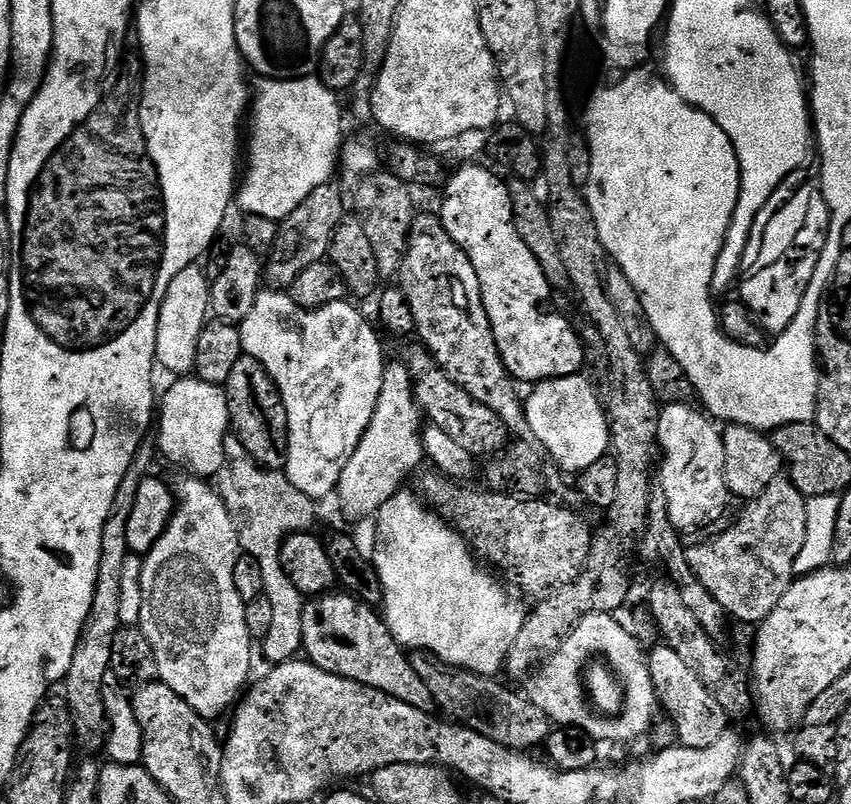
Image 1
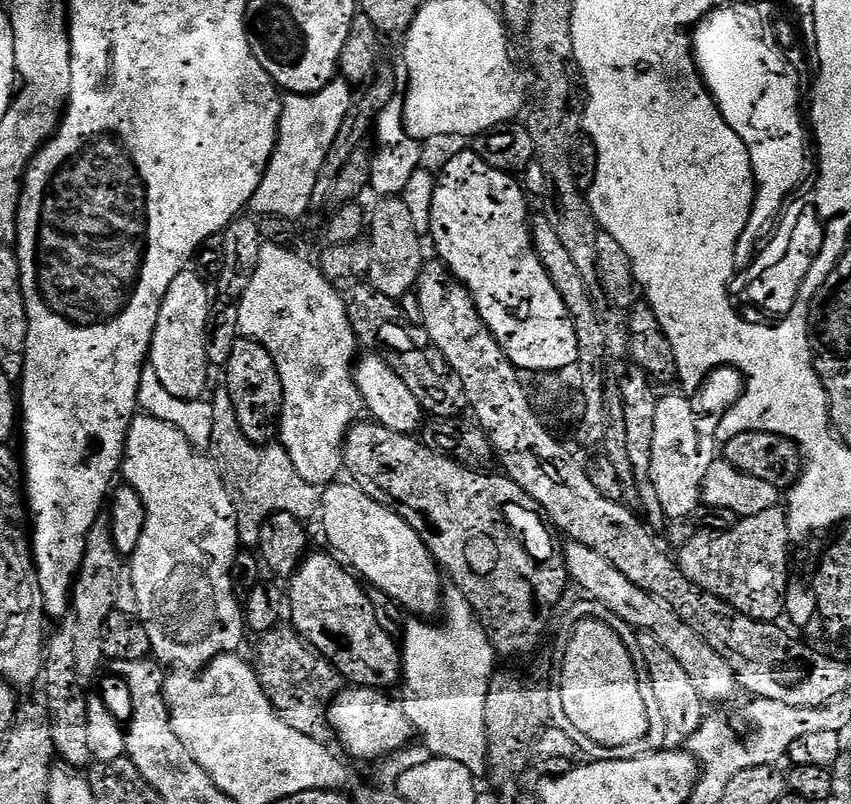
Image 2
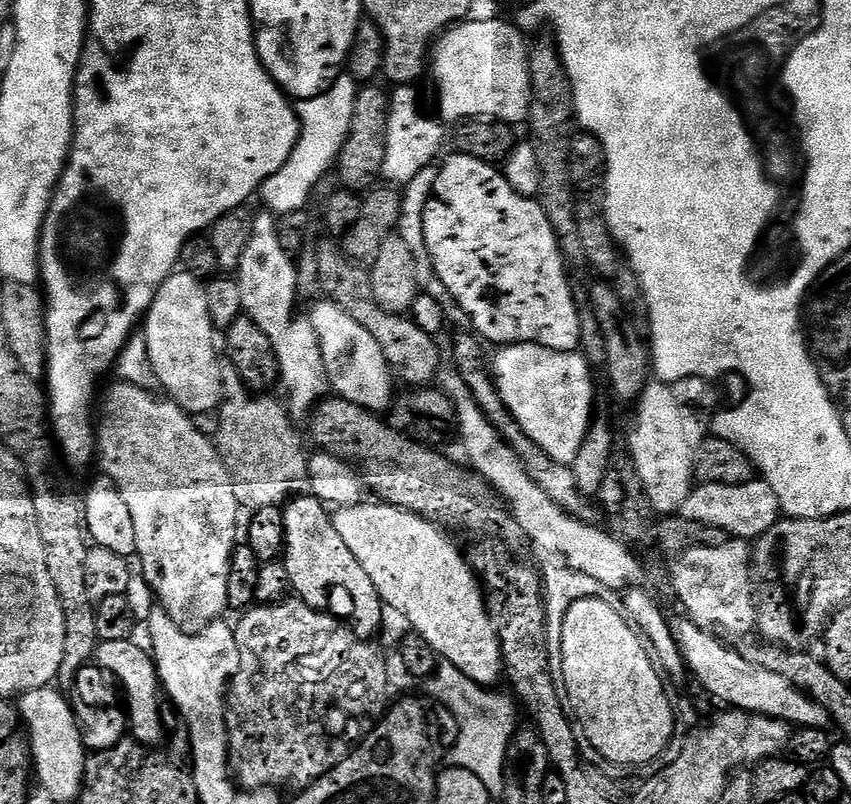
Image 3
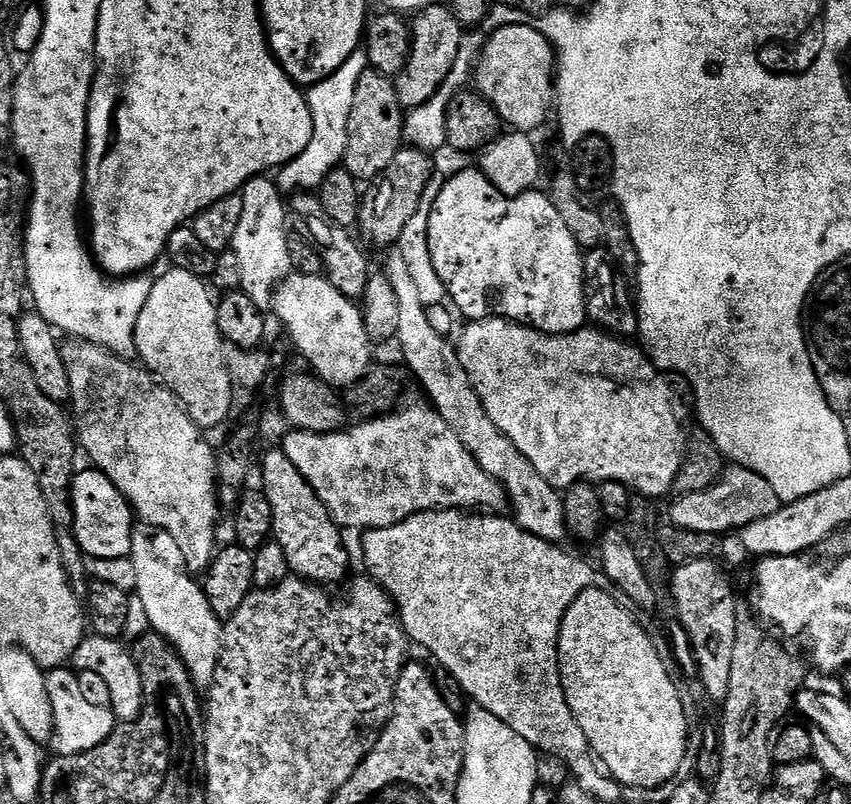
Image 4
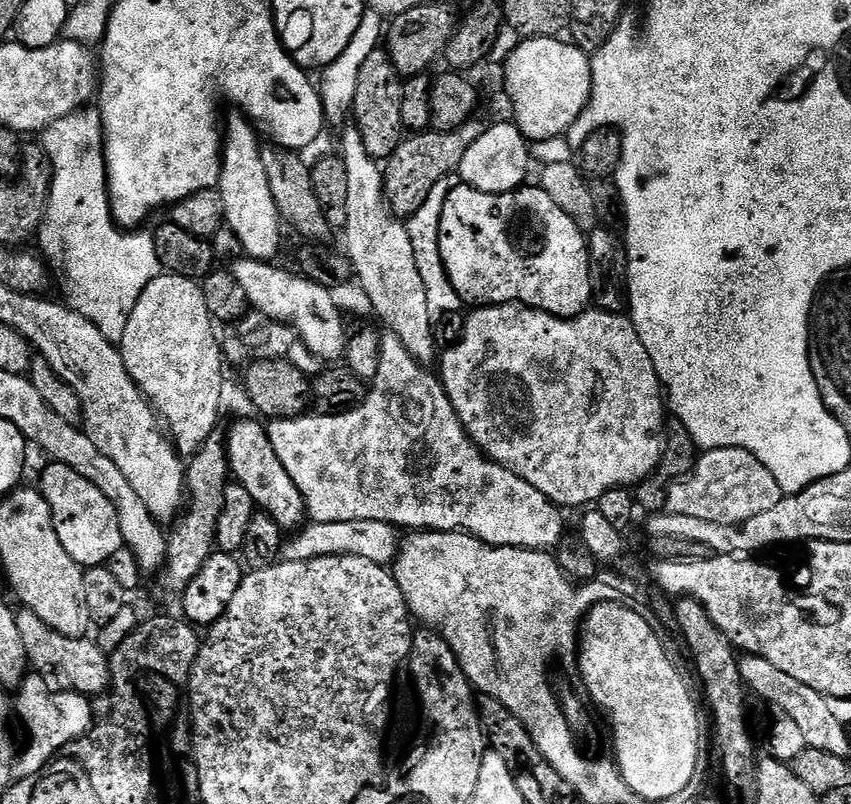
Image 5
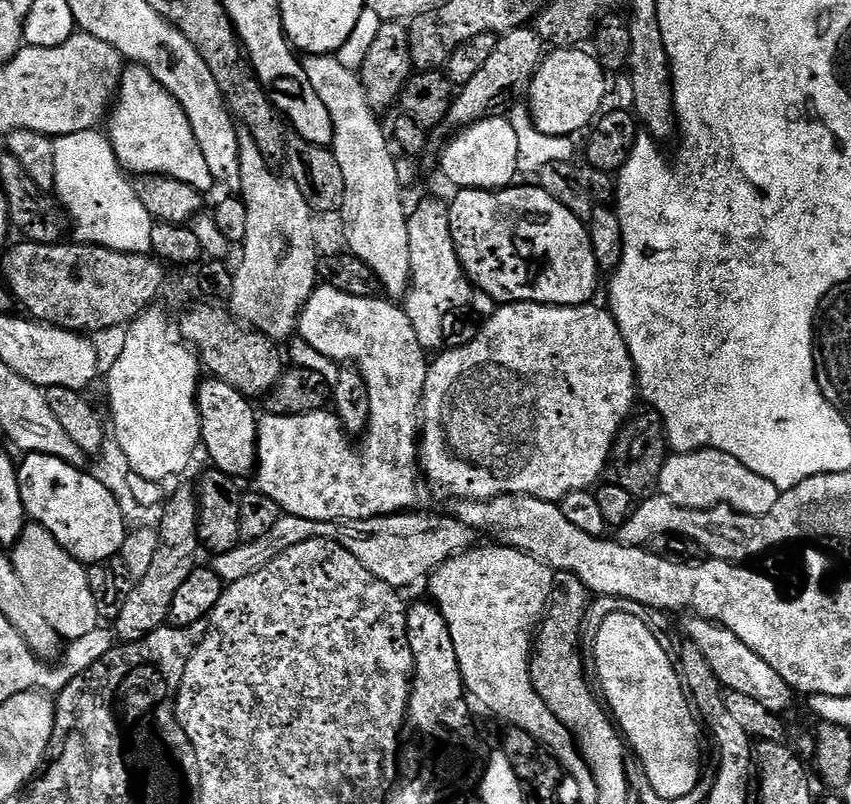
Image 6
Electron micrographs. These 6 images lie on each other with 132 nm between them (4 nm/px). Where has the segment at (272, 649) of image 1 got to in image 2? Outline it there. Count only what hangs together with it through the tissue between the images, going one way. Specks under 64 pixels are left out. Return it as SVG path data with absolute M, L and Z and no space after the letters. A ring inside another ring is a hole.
M220 386L210 403L214 410L210 456L232 495L241 545L259 545L262 526L274 512L292 512L301 518L309 518L315 512L317 515L322 508L321 489L306 482L306 478L294 470L294 462L290 462L290 454L286 454L284 445L279 442L255 444L246 438L246 434L242 434L227 387Z

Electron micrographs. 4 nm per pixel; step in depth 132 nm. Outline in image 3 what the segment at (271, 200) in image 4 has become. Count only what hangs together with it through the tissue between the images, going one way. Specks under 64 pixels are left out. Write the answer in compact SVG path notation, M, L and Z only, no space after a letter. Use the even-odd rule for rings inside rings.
M257 215L252 222L252 237L238 269L242 286L243 315L250 317L270 338L277 358L280 359L282 388L288 391L287 407L293 417L307 417L321 400L329 395L327 368L320 349L320 337L308 318L292 320L292 311L298 307L296 299L296 266L293 257L280 241L277 217Z

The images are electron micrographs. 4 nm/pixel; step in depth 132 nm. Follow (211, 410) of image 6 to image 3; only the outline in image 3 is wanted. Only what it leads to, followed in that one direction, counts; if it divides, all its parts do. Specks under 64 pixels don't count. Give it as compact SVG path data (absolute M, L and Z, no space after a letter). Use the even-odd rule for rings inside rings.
M297 494L283 505L284 510L284 554L282 562L286 566L286 574L290 574L292 591L306 606L327 609L328 591L341 588L352 599L351 627L356 635L366 641L380 628L384 620L386 605L380 599L378 590L374 590L374 582L370 582L370 574L362 570L362 562L350 554L350 546L342 542L338 530L332 521L333 513L324 501L311 494Z

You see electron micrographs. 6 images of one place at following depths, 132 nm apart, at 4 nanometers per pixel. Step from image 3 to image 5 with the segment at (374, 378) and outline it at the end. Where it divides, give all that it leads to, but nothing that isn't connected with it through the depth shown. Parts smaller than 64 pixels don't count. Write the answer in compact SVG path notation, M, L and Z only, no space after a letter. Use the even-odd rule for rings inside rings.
M240 257L231 261L228 271L234 274L234 278L245 288L246 298L249 305L257 312L262 313L272 320L280 320L290 325L297 332L299 341L308 347L310 352L323 362L338 362L343 359L344 352L347 348L348 329L344 318L340 312L339 306L334 302L335 293L309 278L297 274L296 275L276 267L275 263L269 261L256 260L252 257Z

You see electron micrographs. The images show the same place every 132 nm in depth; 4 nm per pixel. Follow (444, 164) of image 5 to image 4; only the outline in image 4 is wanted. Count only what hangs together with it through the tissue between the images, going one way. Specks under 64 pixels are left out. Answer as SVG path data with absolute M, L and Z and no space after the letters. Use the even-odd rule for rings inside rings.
M413 146L401 147L398 154L394 154L394 162L386 166L386 170L377 176L372 188L363 193L360 206L359 231L364 231L376 244L395 245L400 239L402 230L410 223L410 217L418 210L418 202L422 202L422 194L434 175L432 168L433 157L425 151Z

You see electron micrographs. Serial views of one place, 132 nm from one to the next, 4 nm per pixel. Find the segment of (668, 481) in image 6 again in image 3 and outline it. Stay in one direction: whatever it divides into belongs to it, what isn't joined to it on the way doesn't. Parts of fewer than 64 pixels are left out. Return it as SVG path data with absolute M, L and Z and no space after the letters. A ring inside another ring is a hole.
M753 478L742 484L701 484L697 483L692 492L682 502L679 515L688 520L689 525L705 524L708 528L721 528L732 538L758 538L770 526L781 519L780 499L774 494L767 480Z

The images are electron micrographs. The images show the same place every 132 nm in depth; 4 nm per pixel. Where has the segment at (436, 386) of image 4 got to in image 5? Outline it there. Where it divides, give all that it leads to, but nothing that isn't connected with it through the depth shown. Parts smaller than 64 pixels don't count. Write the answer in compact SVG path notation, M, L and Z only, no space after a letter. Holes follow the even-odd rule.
M348 127L343 129L342 151L346 182L350 189L350 195L346 198L346 222L342 229L342 235L348 239L346 255L352 262L355 279L360 279L373 310L384 319L387 331L400 339L419 364L431 365L431 360L437 359L436 336L432 333L434 318L426 302L426 286L422 286L418 262L414 262L414 246L410 246L408 225L397 218L388 205L381 165L366 150L359 129Z

